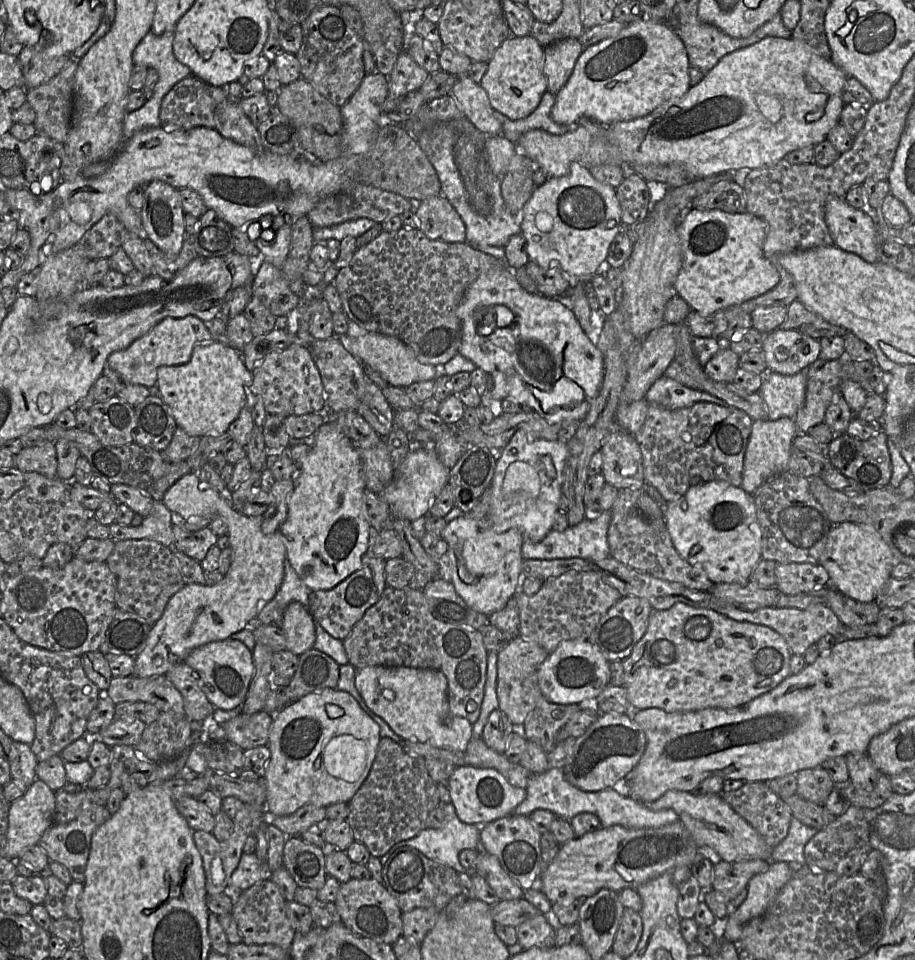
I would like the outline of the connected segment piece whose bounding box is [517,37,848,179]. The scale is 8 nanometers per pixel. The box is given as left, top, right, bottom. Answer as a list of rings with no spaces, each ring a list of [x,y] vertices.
[[[766,37],[747,47],[738,49],[723,56],[718,63],[702,79],[691,86],[682,97],[672,99],[652,113],[629,121],[621,121],[606,126],[605,133],[591,134],[585,127],[577,126],[563,135],[553,135],[542,129],[530,130],[520,136],[517,145],[522,153],[529,157],[537,166],[544,169],[549,177],[565,176],[569,172],[572,162],[578,162],[587,169],[592,166],[612,164],[623,167],[624,165],[638,164],[674,164],[684,169],[695,179],[707,178],[720,173],[732,173],[743,168],[761,169],[776,164],[784,159],[788,153],[808,146],[815,146],[823,141],[828,132],[838,123],[843,108],[842,95],[848,76],[831,59],[823,58],[802,46],[792,38]]]

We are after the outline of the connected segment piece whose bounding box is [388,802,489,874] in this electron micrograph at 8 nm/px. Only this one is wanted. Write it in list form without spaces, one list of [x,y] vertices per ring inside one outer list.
[[[440,802],[439,807],[445,813],[445,824],[441,828],[424,828],[415,837],[395,844],[388,853],[396,848],[409,846],[423,853],[429,859],[453,868],[459,874],[465,872],[459,862],[463,850],[483,850],[480,831],[489,823],[476,825],[462,822],[456,815],[454,806]]]

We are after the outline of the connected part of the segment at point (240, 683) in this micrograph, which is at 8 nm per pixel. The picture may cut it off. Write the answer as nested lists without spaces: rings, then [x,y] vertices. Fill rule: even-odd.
[[[228,637],[206,643],[193,649],[184,662],[196,673],[199,686],[215,709],[231,710],[242,705],[255,674],[252,651],[243,642]]]

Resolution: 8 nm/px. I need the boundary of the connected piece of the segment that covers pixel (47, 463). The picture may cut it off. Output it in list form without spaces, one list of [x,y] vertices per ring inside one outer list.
[[[47,441],[36,447],[23,448],[14,456],[14,467],[23,472],[37,472],[48,478],[57,477],[55,443]]]

